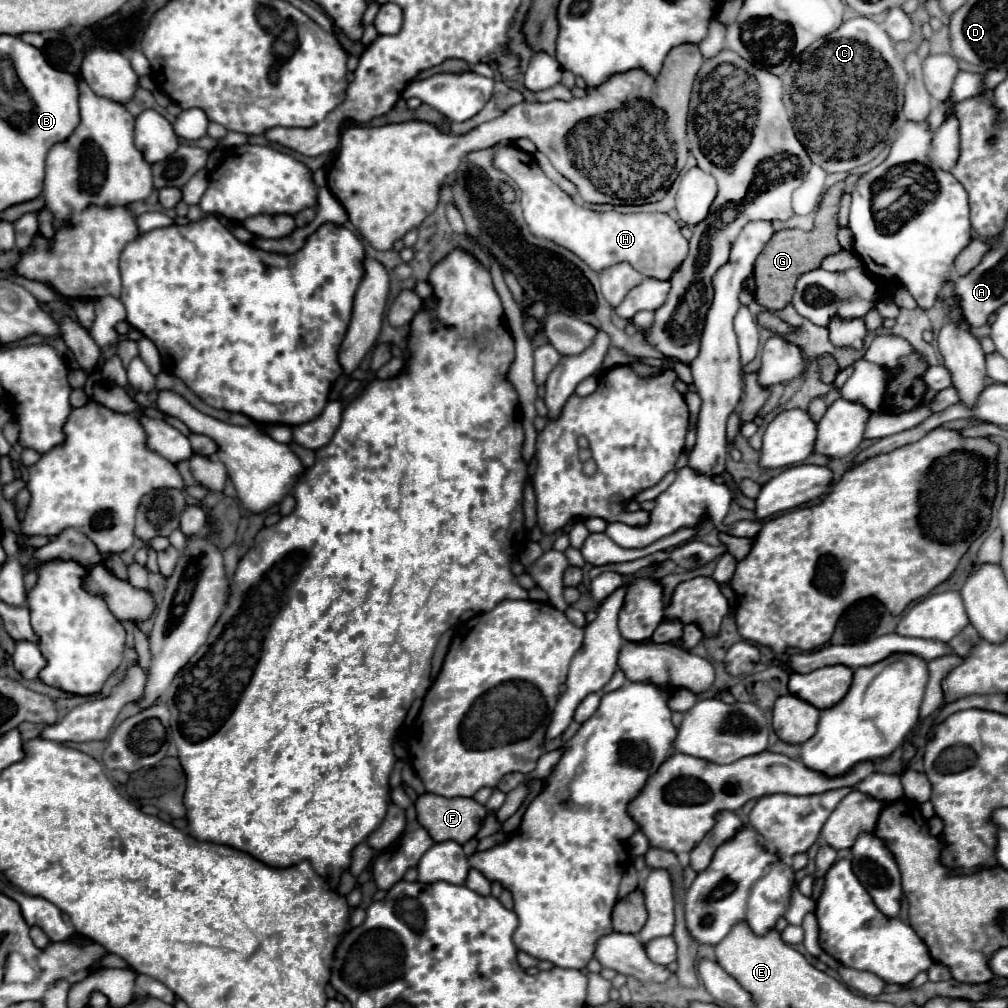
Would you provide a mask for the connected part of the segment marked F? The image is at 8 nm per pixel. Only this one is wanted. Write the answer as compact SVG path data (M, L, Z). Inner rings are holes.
M424 792L416 798L414 808L416 808L418 824L428 830L428 834L434 842L454 840L458 844L464 844L470 838L474 838L474 834L478 832L484 816L486 816L486 808L472 798L442 798L442 796L434 796L428 792Z

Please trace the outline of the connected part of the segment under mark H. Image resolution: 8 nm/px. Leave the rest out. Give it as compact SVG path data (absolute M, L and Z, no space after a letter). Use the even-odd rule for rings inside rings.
M498 144L494 164L522 190L520 204L532 234L552 240L558 246L574 252L598 274L602 268L610 268L610 264L628 262L646 278L668 280L686 258L688 240L680 234L680 226L668 214L620 214L614 210L592 212L584 206L578 206L566 192L562 192L552 180L544 176L532 154L526 154L510 144Z

